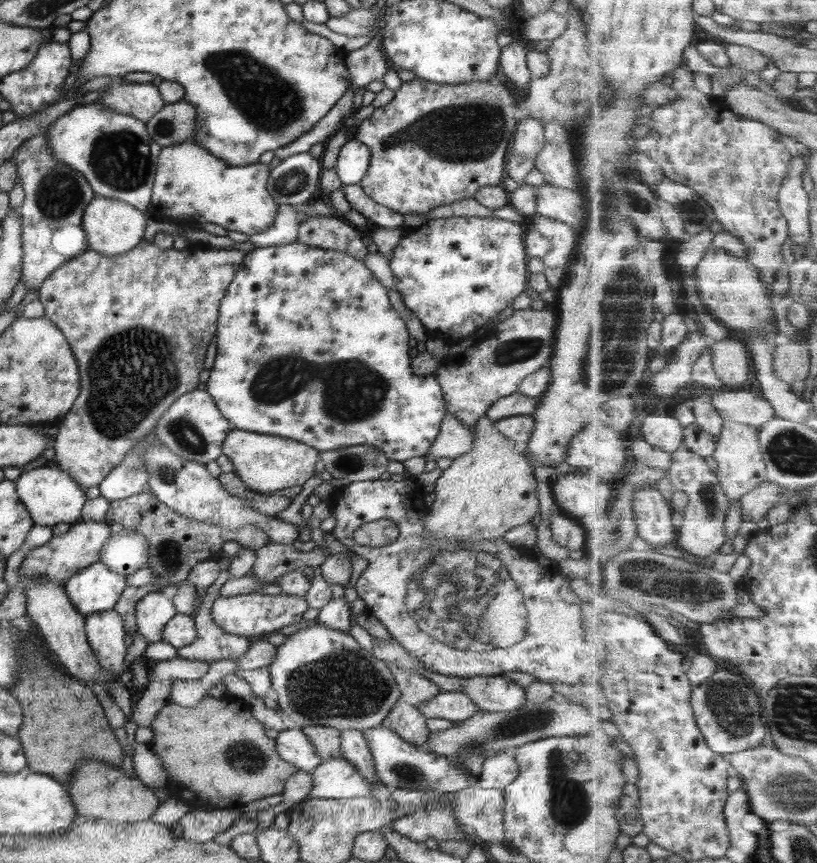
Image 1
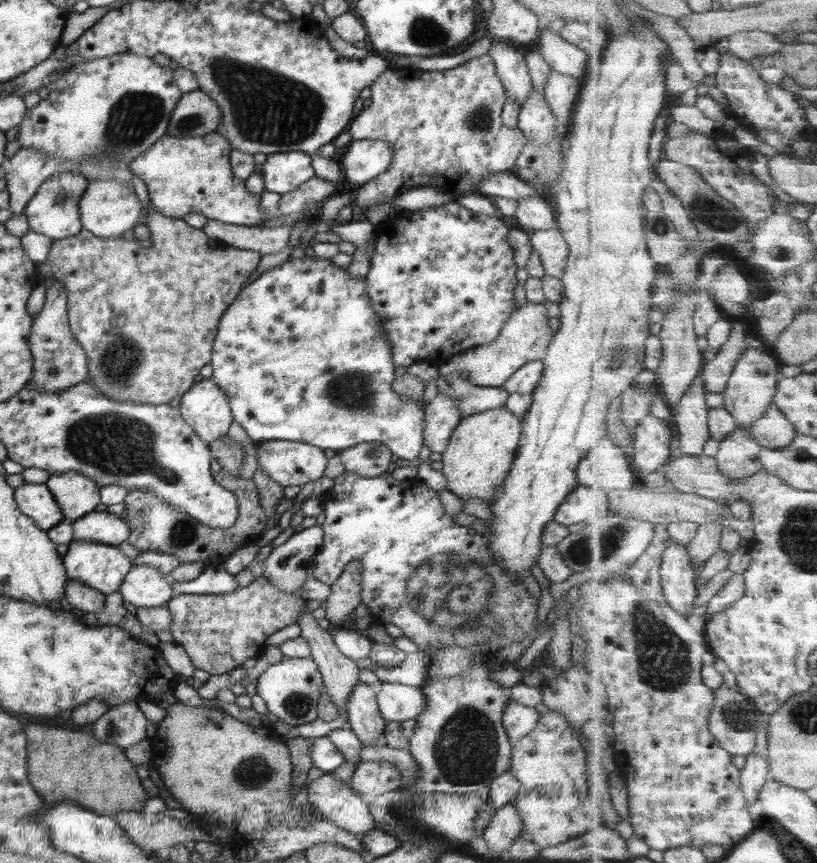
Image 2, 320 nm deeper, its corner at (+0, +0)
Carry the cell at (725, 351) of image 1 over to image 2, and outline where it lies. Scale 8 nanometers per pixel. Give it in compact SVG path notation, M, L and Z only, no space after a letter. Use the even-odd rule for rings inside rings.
M748 347L743 353L723 393L724 407L742 426L750 429L753 426L752 422L765 416L770 409L779 381L782 378L780 368L781 364L777 364L775 358L765 354L763 350L759 351L753 347Z

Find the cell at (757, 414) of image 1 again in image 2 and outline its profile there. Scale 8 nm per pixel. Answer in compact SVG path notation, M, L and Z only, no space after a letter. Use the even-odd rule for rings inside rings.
M772 402L770 409L759 420L752 422L750 434L767 448L781 448L789 446L795 440L798 432L793 423Z

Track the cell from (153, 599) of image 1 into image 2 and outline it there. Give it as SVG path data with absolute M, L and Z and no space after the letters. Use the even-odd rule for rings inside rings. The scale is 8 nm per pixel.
M141 563L130 566L117 591L123 600L141 608L163 606L172 597L169 579Z

